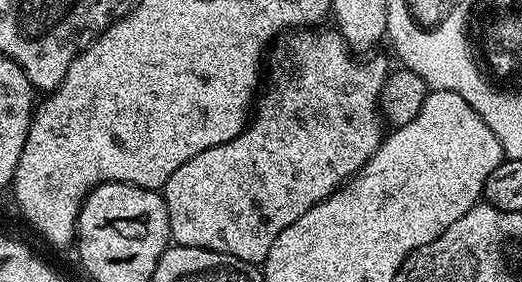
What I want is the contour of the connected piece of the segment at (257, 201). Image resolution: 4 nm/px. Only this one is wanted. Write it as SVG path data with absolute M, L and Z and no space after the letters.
M324 27L322 30L295 30L286 38L280 39L269 52L271 85L268 88L266 85L262 89L257 100L257 107L243 132L237 134L237 138L233 138L221 146L201 150L201 154L197 154L197 158L189 158L189 162L185 162L185 166L177 166L177 170L173 170L173 174L164 182L161 195L167 203L169 230L174 243L181 246L213 250L214 252L224 252L250 264L262 265L263 259L269 254L269 246L273 246L273 242L277 242L277 234L281 234L281 230L285 230L285 226L293 226L293 222L297 222L297 218L301 218L301 214L305 214L305 210L309 210L317 202L321 202L326 196L331 195L342 184L347 183L355 173L362 170L367 159L379 149L379 143L383 141L385 135L385 124L380 115L379 95L382 94L383 84L388 78L389 67L387 68L386 62L379 56L375 56L372 60L367 60L362 64L359 61L362 59L358 55L349 54L348 44L343 40L341 33L334 27L326 28Z

